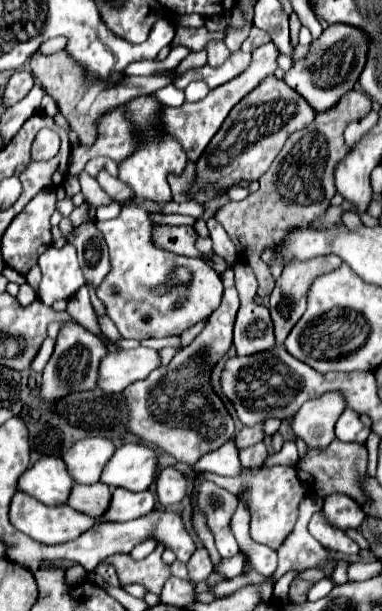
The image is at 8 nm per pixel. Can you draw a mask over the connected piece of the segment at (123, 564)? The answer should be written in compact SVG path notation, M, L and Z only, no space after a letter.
M157 546L153 554L143 560L133 560L129 554L113 554L105 558L101 564L111 564L117 570L117 578L121 586L125 584L141 584L149 592L159 594L165 580L171 576L169 566L161 562L161 554L165 548Z

